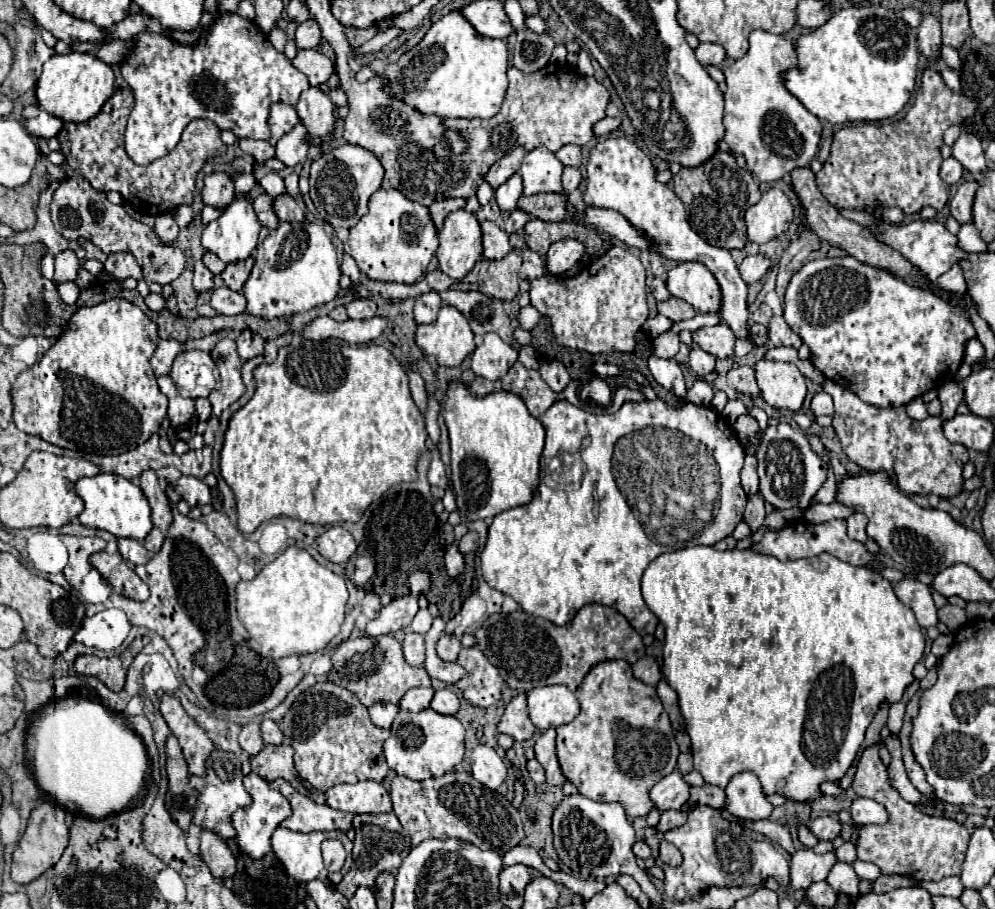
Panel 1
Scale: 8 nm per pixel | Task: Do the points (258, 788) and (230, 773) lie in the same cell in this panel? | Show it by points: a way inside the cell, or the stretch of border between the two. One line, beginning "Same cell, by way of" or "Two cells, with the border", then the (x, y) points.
Two cells, with the border (234, 839), (236, 829), (232, 825), (232, 813), (239, 810), (239, 808), (252, 804), (252, 797), (250, 797), (243, 784), (243, 776)

